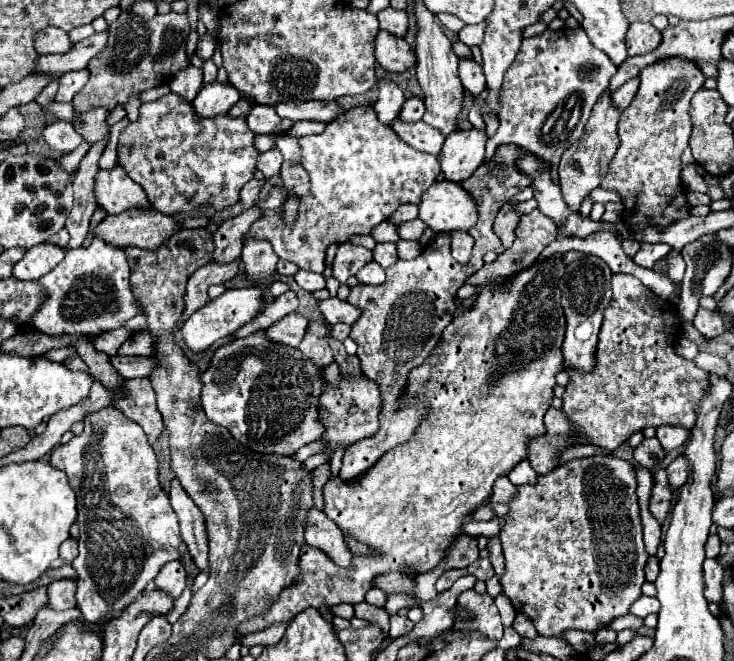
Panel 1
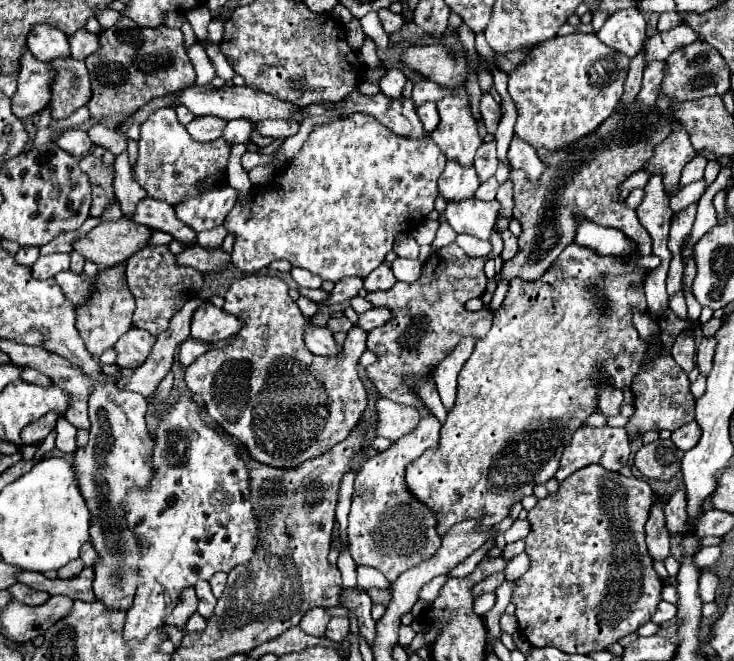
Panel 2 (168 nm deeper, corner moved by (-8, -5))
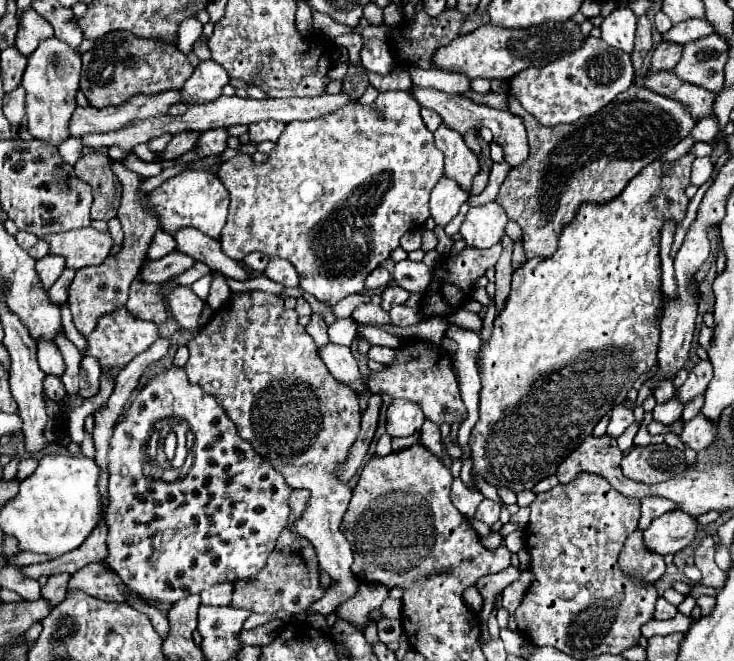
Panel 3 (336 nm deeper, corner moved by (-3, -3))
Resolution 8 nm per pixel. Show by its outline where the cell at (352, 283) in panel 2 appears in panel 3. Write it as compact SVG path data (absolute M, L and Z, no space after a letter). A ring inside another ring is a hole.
M314 312L312 318L310 318L310 324L306 326L306 330L308 330L308 334L314 338L316 346L324 346L324 344L328 342L326 328L328 328L328 326L326 326L326 322L324 322L324 316L318 314L318 312Z

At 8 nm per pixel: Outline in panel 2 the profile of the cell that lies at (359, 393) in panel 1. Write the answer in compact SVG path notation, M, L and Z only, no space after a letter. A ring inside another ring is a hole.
M387 398L377 400L377 412L379 412L377 436L399 440L401 436L415 430L415 426L419 424L417 408L411 408L405 404L395 404Z

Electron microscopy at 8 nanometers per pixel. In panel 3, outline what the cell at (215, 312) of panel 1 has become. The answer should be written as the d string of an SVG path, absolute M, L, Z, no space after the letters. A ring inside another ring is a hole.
M184 286L174 288L168 294L168 306L172 316L178 320L180 328L190 332L196 332L200 328L198 322L200 322L204 304L206 304L204 300L200 300L190 288L184 288Z

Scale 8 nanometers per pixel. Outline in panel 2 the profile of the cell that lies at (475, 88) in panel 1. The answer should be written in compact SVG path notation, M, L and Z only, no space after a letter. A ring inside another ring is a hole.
M483 94L483 100L481 100L481 116L483 116L483 122L485 122L487 132L489 134L495 134L497 124L501 120L501 106L489 94Z

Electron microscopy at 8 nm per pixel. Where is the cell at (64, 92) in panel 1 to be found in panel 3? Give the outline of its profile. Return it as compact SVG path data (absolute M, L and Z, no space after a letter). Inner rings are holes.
M48 38L38 46L34 54L28 56L28 66L22 78L22 86L26 90L26 120L28 130L38 140L48 140L50 144L58 146L58 142L66 140L68 134L68 120L76 110L76 92L80 80L80 54L70 50L58 38Z

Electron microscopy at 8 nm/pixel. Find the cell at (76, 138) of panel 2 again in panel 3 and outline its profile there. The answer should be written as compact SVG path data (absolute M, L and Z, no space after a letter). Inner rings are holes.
M66 138L60 146L58 146L58 150L60 150L60 156L70 164L70 166L74 166L76 162L78 162L78 158L84 154L84 144L82 144L82 140L80 138Z

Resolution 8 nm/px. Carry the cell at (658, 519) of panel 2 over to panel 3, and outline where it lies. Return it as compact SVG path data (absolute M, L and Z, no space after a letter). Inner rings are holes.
M634 530L630 534L630 538L624 542L620 566L622 566L622 570L636 574L642 580L648 580L654 584L664 574L666 566L664 566L664 558L660 554L646 550L642 534L644 534L642 530Z

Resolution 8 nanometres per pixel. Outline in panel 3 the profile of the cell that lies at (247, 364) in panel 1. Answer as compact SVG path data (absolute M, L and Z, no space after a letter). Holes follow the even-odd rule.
M260 290L232 294L232 298L210 316L208 324L186 346L190 350L190 358L184 366L188 380L192 384L198 384L204 392L214 394L218 398L222 410L236 424L238 434L244 440L248 440L254 446L254 450L278 474L284 476L288 486L306 488L312 492L302 518L294 522L292 530L296 530L298 534L302 534L314 544L320 570L328 572L332 580L336 580L336 586L330 588L324 594L324 598L314 602L308 610L296 614L292 620L306 622L306 618L312 612L324 616L332 614L340 602L348 600L358 590L358 580L350 572L352 550L340 530L340 522L350 502L352 490L348 488L348 484L340 482L334 476L334 466L336 462L342 462L346 458L348 448L358 434L360 396L348 384L330 376L326 366L318 360L314 340L307 333L306 328L298 324L298 314L294 310L284 308L284 298L280 294L270 294Z

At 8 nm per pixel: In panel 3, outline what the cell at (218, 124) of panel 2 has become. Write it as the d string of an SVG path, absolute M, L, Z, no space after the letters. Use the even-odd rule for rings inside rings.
M190 130L190 132L180 132L180 134L174 134L174 138L170 140L170 146L166 146L166 150L160 154L160 158L166 158L166 160L174 160L178 158L180 154L188 152L190 148L194 148L198 144L198 132Z

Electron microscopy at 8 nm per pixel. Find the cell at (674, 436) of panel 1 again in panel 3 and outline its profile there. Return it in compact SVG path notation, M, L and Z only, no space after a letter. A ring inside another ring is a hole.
M698 414L692 420L684 422L680 440L684 442L684 446L700 452L716 440L716 432L718 430L714 430L714 426L710 426L710 422L706 422L706 418L702 418L702 414Z

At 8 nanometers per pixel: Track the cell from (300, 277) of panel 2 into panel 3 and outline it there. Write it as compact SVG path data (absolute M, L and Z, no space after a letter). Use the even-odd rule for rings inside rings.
M270 258L270 264L264 272L264 276L268 276L274 282L280 282L284 286L300 286L300 276L294 270L294 266L282 258Z

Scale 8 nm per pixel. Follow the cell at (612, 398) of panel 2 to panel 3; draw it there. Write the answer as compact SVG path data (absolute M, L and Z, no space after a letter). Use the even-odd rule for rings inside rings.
M624 404L614 406L612 414L610 414L610 424L608 424L610 436L618 438L632 422L634 422L634 414L632 414L632 410L628 406L624 406Z

